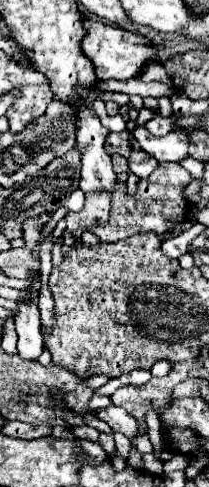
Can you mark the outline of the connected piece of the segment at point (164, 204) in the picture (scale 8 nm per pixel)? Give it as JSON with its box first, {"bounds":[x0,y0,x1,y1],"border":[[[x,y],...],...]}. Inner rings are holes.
{"bounds":[92,156,192,242],"border":[[[112,156],[112,164],[114,164],[114,172],[118,174],[118,184],[116,190],[112,192],[110,222],[104,228],[92,230],[100,238],[100,242],[118,242],[144,232],[156,232],[160,240],[164,240],[164,234],[176,222],[184,222],[192,216],[192,210],[188,208],[188,202],[182,196],[184,186],[190,182],[190,174],[180,164],[160,164],[156,172],[152,172],[148,178],[138,182],[138,190],[134,198],[126,196],[126,178],[128,178],[126,160],[122,156]]]}

